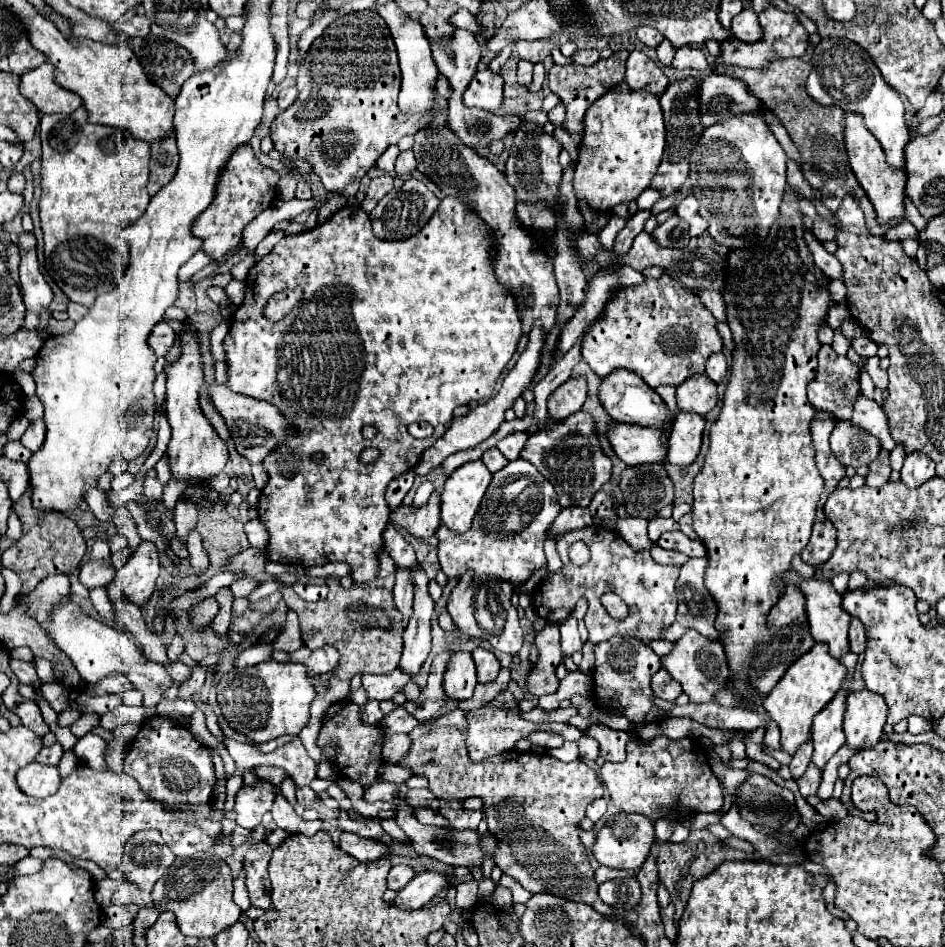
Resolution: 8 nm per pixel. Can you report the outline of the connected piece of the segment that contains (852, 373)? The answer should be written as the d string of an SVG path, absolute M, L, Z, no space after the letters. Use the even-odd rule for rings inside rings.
M821 346L817 378L807 392L817 410L829 410L839 420L847 420L859 396L859 368L847 356L837 356L831 346Z

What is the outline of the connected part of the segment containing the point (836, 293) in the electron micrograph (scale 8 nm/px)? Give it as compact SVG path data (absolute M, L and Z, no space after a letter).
M831 279L828 288L829 288L831 300L833 302L838 304L846 302L847 290L844 283L841 280Z

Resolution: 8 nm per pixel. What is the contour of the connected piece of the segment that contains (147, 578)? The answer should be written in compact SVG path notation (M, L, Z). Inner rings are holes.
M141 542L129 562L117 572L113 586L107 588L111 602L129 598L139 608L145 608L157 588L159 578L159 554L153 542Z

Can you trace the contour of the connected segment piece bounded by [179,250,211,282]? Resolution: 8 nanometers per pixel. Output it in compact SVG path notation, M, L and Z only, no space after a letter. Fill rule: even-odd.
M197 252L181 270L179 270L179 282L185 282L185 280L189 280L195 272L199 272L203 266L207 266L211 262L211 258L205 254L205 252Z

